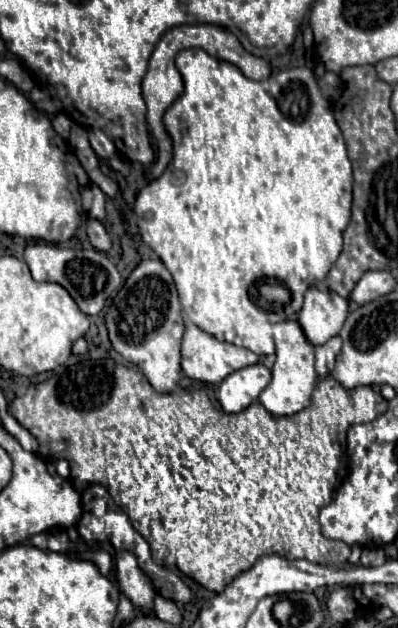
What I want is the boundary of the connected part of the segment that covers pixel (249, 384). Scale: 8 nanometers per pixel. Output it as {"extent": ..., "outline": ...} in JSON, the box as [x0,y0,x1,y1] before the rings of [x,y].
{"extent":[219,364,271,412],"outline":[[[253,364],[229,374],[219,386],[219,404],[225,412],[241,412],[255,402],[269,384],[271,370],[265,364]]]}

